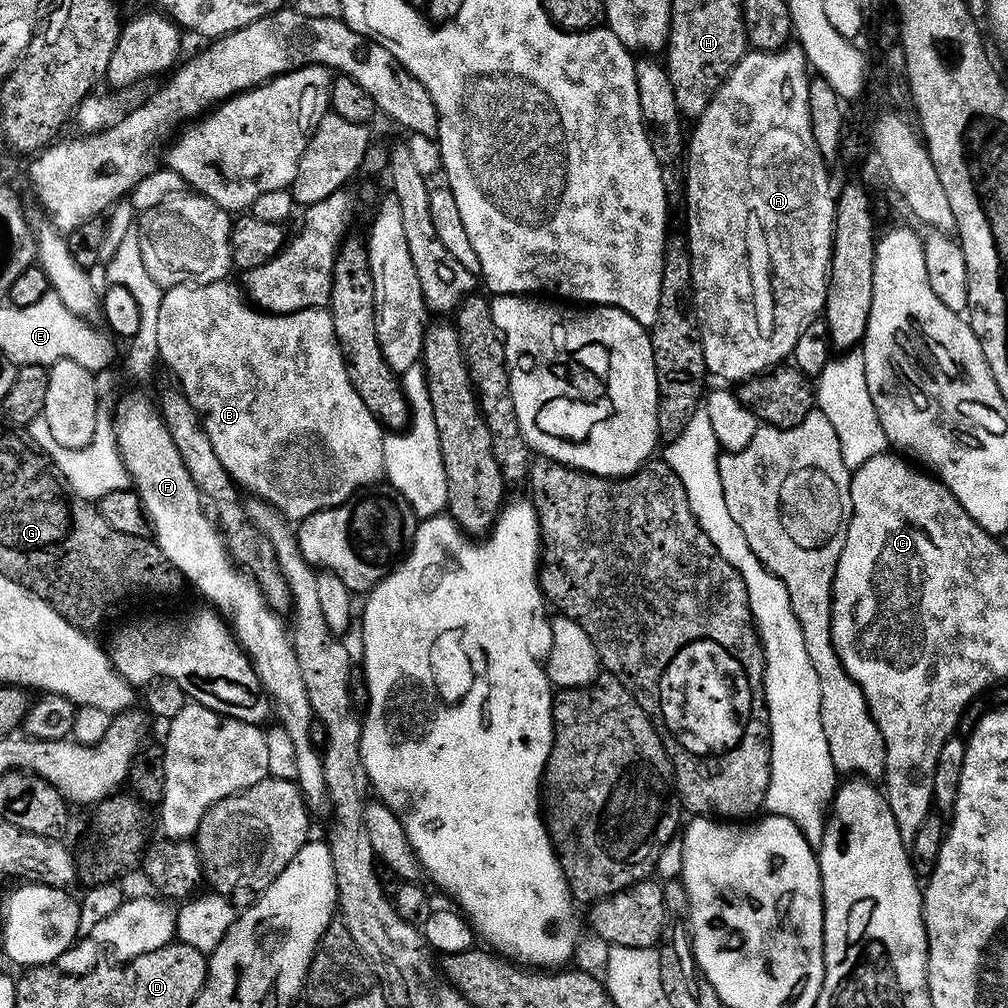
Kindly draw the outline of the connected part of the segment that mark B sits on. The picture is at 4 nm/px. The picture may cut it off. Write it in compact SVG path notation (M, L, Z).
M231 279L215 280L212 284L179 284L167 289L159 307L158 350L162 364L176 375L175 383L186 394L190 406L200 416L206 434L210 434L210 443L214 445L214 454L241 489L252 491L253 497L265 500L289 522L305 520L310 514L327 508L336 508L351 500L357 492L377 483L384 476L384 437L385 429L374 413L366 410L366 402L354 390L348 373L348 363L340 349L338 338L334 334L334 322L331 311L323 308L307 308L301 312L273 314L253 306L246 299L246 293L239 283L231 284Z

